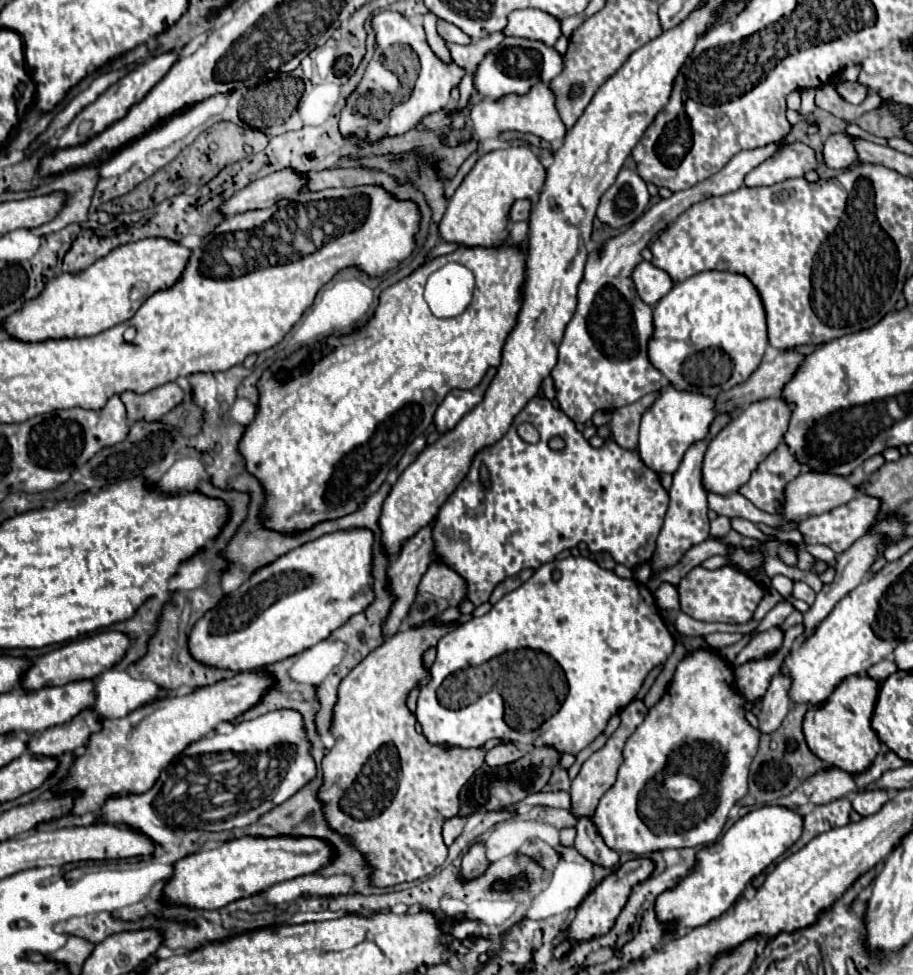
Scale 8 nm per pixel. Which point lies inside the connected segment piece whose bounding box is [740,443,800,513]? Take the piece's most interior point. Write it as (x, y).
(765, 488)

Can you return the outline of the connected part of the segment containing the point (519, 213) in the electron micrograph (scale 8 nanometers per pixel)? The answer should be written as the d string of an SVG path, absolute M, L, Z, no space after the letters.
M520 199L512 205L512 211L510 211L510 221L526 221L530 217L530 209L532 209L532 203L530 199Z

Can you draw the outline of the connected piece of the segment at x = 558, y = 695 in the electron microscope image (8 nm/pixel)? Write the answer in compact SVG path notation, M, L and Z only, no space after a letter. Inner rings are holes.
M568 557L564 561L554 561L536 569L524 585L502 597L486 615L470 619L438 641L438 655L430 669L432 679L420 689L418 695L416 719L422 725L422 735L432 745L470 749L484 745L488 739L508 739L512 743L536 747L548 745L562 755L578 755L604 731L608 719L614 713L622 711L636 697L646 675L668 659L674 645L674 637L658 615L656 599L646 585L636 579L620 579L614 571L606 571L586 557ZM552 567L560 569L562 573L558 581L552 581ZM488 657L494 659L490 659L484 669L490 667L488 683L494 683L494 689L498 693L490 691L482 695L474 705L458 711L440 707L436 699L436 689L440 683L462 667L486 663Z

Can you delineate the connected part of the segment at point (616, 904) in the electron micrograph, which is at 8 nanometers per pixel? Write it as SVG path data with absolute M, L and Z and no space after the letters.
M634 859L634 861L628 861L628 863L620 865L620 869L618 869L616 873L608 875L608 877L584 899L584 903L578 907L574 919L570 921L568 929L564 931L566 939L568 939L568 941L590 941L590 939L596 939L596 937L600 937L600 935L606 935L606 933L612 929L612 925L614 925L616 917L620 915L622 907L626 905L626 899L628 899L630 891L634 889L634 885L646 881L646 879L652 875L652 871L654 871L654 863L652 863L650 859Z

